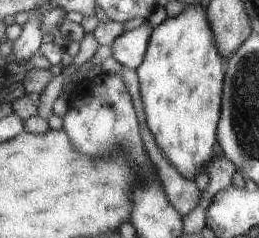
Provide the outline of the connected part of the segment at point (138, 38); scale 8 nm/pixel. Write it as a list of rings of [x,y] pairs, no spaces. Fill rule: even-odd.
[[[147,24],[123,31],[110,44],[111,56],[122,66],[135,68],[142,62],[151,28]]]

